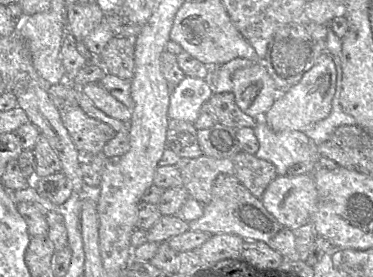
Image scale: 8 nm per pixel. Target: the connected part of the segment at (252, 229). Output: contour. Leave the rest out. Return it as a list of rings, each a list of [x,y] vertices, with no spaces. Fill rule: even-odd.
[[[219,175],[213,183],[210,201],[204,205],[203,215],[189,222],[189,229],[203,231],[209,235],[233,234],[244,240],[257,240],[279,252],[284,261],[298,261],[292,231],[281,225],[263,206],[259,198],[254,197],[247,188],[230,175]]]

